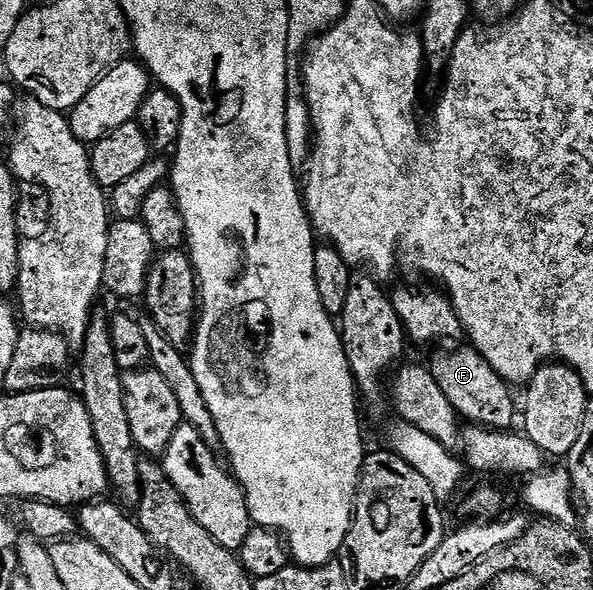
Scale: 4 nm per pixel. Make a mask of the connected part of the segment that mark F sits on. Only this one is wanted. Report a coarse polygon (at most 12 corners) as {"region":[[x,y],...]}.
{"region":[[439,348],[433,380],[464,423],[510,431],[512,387],[477,352]]}

